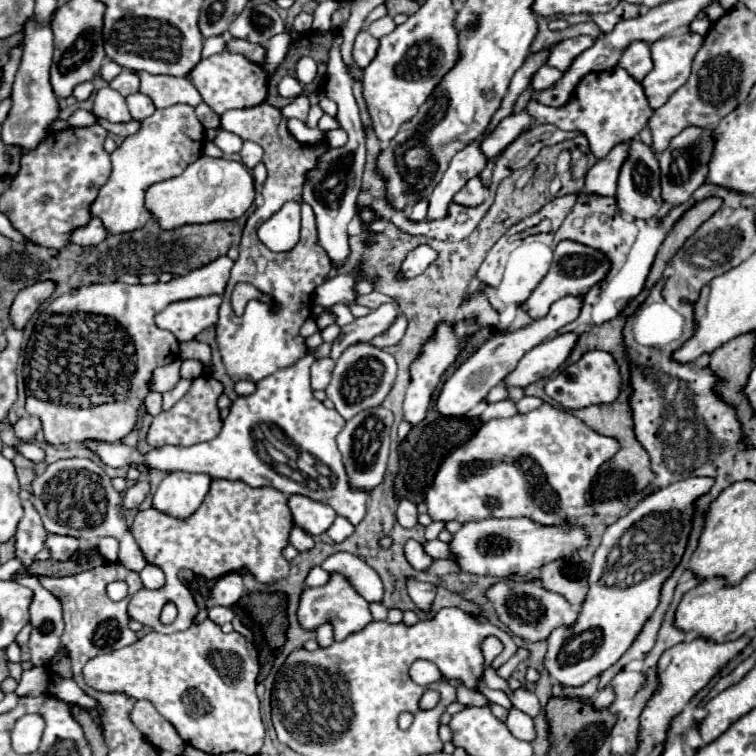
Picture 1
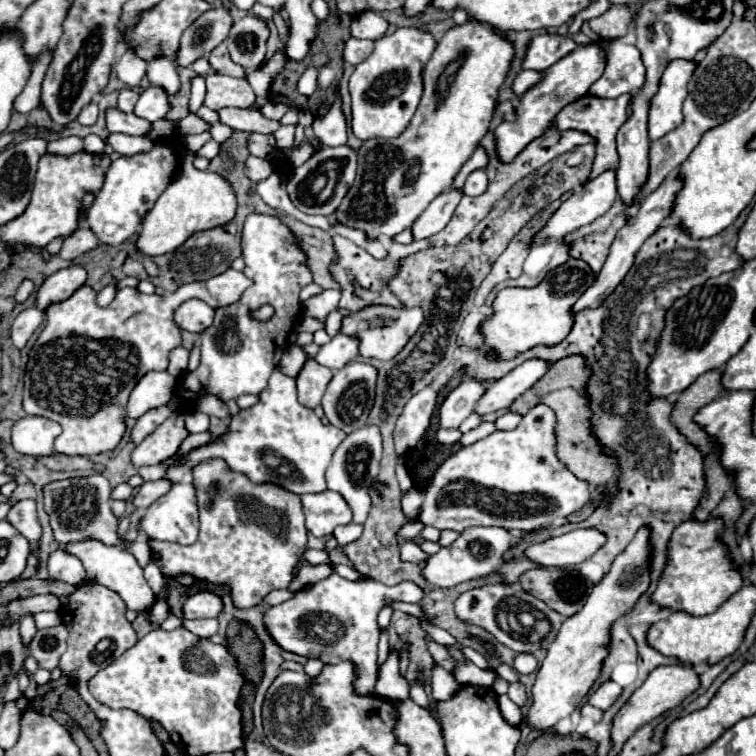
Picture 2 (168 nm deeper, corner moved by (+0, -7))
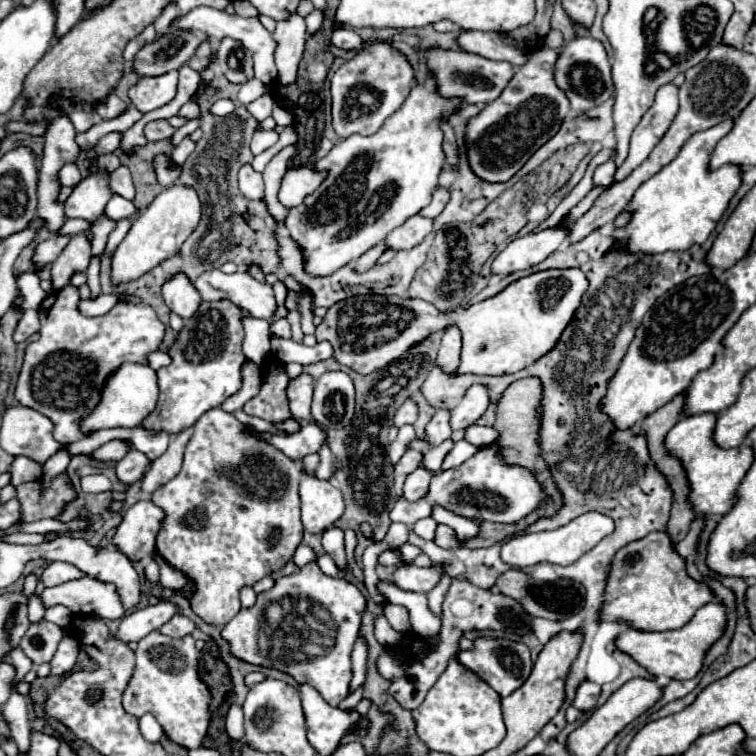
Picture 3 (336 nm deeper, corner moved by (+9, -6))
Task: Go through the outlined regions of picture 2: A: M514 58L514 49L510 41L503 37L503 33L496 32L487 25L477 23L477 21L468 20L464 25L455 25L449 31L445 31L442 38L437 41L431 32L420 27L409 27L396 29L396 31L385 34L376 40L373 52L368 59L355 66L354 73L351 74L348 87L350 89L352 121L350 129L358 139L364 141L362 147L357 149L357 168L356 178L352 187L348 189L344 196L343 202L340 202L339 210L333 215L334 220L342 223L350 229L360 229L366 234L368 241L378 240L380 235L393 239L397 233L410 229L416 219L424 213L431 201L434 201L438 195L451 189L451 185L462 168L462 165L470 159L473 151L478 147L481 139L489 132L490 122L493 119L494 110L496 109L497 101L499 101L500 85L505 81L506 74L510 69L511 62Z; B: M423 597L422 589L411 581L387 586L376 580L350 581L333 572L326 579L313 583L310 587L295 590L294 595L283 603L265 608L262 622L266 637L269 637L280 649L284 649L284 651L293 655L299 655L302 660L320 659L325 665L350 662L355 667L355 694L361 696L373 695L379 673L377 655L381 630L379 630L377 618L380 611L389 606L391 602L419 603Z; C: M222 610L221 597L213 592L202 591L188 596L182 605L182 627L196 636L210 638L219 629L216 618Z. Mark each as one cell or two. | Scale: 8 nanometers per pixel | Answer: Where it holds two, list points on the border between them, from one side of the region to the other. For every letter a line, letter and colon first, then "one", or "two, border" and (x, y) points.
A: two, border (438, 41), (422, 68), (421, 96), (407, 125), (394, 137), (367, 138), (364, 141)
B: one
C: two, border (215, 618), (199, 618), (183, 619)

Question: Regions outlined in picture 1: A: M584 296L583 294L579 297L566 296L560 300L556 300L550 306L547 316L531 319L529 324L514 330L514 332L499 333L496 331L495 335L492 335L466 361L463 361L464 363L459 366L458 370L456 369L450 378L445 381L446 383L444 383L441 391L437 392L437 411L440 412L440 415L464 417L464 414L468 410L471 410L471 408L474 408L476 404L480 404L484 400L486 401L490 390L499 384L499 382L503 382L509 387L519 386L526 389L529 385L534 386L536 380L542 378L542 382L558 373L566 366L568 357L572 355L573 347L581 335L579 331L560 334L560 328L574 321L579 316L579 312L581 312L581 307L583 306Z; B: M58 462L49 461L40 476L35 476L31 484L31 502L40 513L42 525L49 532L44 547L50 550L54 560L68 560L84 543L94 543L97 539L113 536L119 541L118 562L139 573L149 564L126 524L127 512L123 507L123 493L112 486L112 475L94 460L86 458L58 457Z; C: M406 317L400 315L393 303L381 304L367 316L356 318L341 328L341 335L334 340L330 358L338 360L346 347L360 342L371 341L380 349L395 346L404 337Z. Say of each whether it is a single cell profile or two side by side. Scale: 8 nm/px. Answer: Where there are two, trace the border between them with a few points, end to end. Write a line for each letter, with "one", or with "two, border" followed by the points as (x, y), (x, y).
A: two, border (558, 333), (538, 343), (528, 351), (503, 381)
B: two, border (49, 533), (72, 535), (78, 537), (82, 542)
C: two, border (399, 315), (384, 331), (370, 340)

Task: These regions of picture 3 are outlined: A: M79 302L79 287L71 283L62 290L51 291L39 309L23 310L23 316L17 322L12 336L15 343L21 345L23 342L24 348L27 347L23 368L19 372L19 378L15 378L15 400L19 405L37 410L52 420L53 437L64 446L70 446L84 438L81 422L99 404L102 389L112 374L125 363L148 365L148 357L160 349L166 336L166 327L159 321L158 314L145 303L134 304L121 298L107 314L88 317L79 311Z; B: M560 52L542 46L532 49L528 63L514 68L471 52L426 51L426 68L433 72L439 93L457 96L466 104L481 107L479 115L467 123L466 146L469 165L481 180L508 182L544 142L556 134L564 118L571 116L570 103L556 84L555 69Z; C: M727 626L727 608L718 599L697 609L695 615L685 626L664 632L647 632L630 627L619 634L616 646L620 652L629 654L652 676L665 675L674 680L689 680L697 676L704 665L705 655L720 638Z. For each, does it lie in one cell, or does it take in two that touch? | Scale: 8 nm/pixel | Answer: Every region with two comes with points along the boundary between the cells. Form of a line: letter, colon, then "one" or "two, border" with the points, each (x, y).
A: two, border (38, 309), (39, 328), (26, 344)
B: two, border (516, 68), (514, 74), (498, 96), (480, 106)
C: one

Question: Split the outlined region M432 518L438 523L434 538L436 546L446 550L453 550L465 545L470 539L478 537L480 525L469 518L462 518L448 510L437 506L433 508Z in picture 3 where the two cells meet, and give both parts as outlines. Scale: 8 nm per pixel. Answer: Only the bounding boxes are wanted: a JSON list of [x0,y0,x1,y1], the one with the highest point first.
[[432,506,480,545],[432,523,462,550]]

